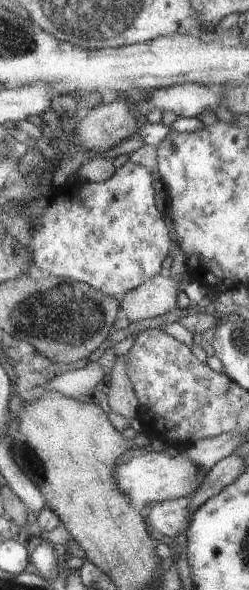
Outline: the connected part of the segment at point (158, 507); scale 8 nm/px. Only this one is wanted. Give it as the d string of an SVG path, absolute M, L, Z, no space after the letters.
M187 496L153 504L146 519L147 525L163 536L175 538L188 527L190 502Z

